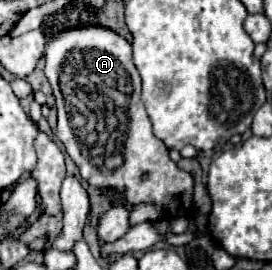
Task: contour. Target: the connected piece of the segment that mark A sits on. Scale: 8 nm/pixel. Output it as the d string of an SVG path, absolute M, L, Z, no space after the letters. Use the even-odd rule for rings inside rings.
M80 26L68 28L52 36L46 48L46 78L54 90L56 108L58 108L58 138L62 140L66 152L80 170L80 176L98 188L116 188L120 190L130 204L156 202L166 208L168 218L190 216L192 214L192 176L172 162L170 152L162 140L152 132L150 118L144 104L140 102L140 76L132 64L132 46L114 30L104 26ZM148 172L148 178L142 180L142 174Z

